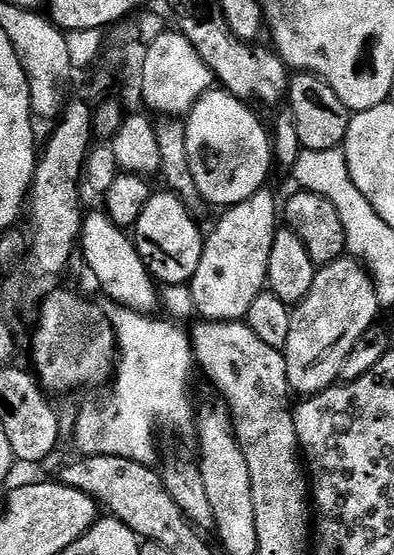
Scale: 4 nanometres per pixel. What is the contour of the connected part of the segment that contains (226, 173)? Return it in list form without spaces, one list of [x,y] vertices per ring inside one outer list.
[[[213,89],[205,93],[186,116],[186,149],[190,153],[190,167],[194,172],[194,183],[205,204],[212,203],[219,209],[227,209],[244,202],[260,191],[268,182],[268,170],[274,167],[273,140],[270,131],[260,124],[260,119],[251,111],[243,99],[235,99],[229,91]]]

